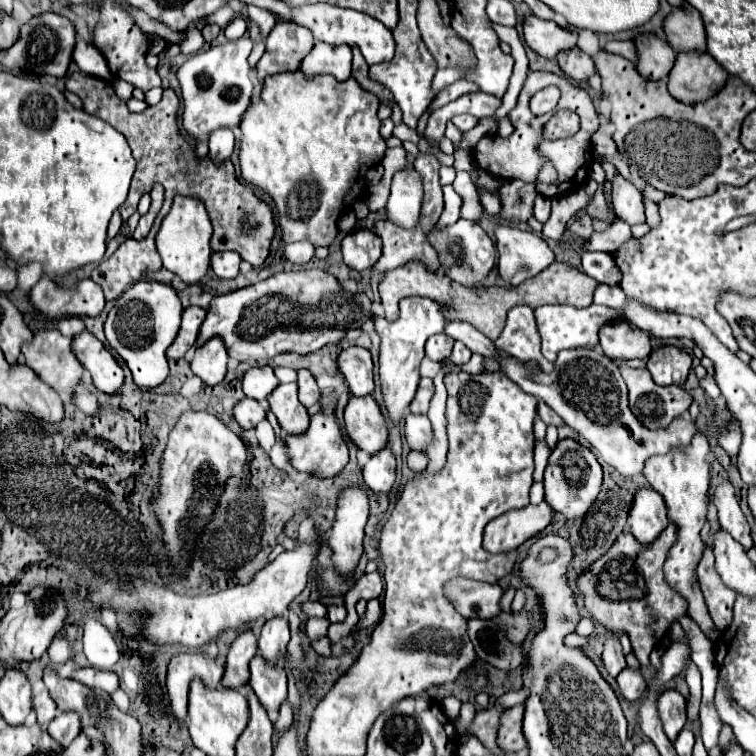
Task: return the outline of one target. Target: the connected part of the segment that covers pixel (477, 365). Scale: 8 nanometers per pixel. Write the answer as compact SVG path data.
M473 354L466 364L460 366L460 369L472 375L482 373L484 371L483 361L483 356Z

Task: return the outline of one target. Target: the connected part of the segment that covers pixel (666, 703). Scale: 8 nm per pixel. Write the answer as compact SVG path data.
M663 691L657 701L659 719L663 723L665 735L675 741L679 731L687 721L687 701L679 691Z

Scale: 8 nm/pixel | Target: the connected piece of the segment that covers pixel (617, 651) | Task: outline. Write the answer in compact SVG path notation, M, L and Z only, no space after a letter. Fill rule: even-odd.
M615 635L607 637L603 643L603 663L605 663L605 669L611 677L617 677L619 671L623 671L623 667L627 667L621 643Z

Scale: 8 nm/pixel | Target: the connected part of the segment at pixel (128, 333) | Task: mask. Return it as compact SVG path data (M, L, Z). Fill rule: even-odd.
M147 281L133 285L121 299L115 301L113 309L109 311L109 317L105 321L105 337L131 369L137 387L155 389L167 379L169 365L165 349L177 337L181 313L183 307L175 289L167 287L161 281Z

